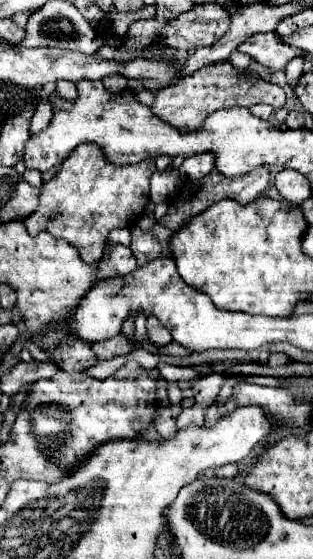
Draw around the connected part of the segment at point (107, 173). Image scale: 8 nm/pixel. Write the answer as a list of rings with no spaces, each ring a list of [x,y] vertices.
[[[80,144],[70,158],[62,164],[58,170],[56,178],[50,182],[42,184],[42,194],[40,194],[40,206],[36,212],[32,212],[28,218],[24,218],[24,226],[30,234],[38,234],[40,230],[50,232],[54,238],[62,238],[70,242],[82,256],[84,262],[96,264],[104,256],[104,242],[108,234],[116,228],[132,228],[144,214],[148,206],[148,192],[150,192],[150,176],[156,172],[154,160],[144,160],[138,164],[126,164],[126,166],[116,166],[106,160],[104,150],[98,144]]]

